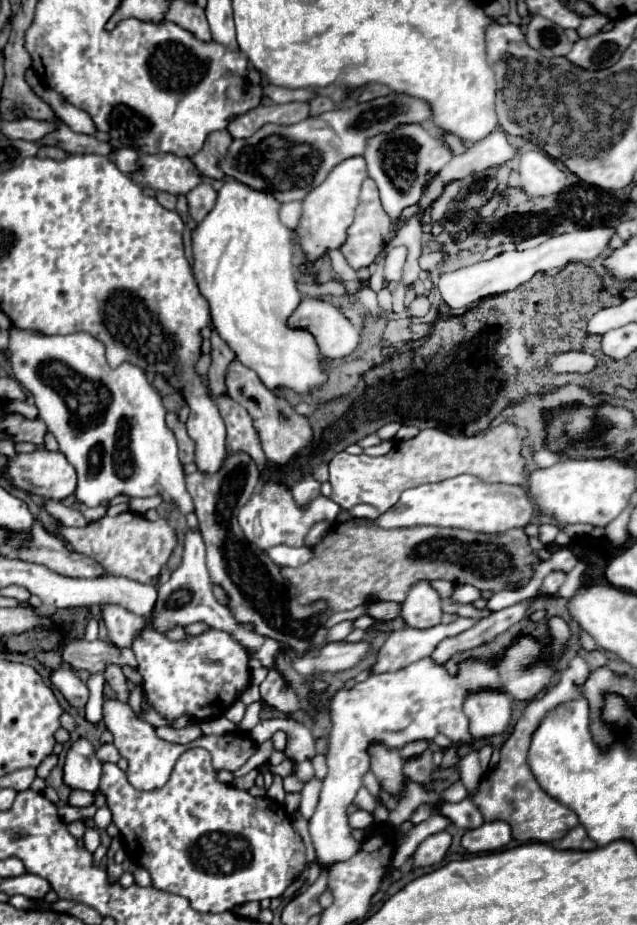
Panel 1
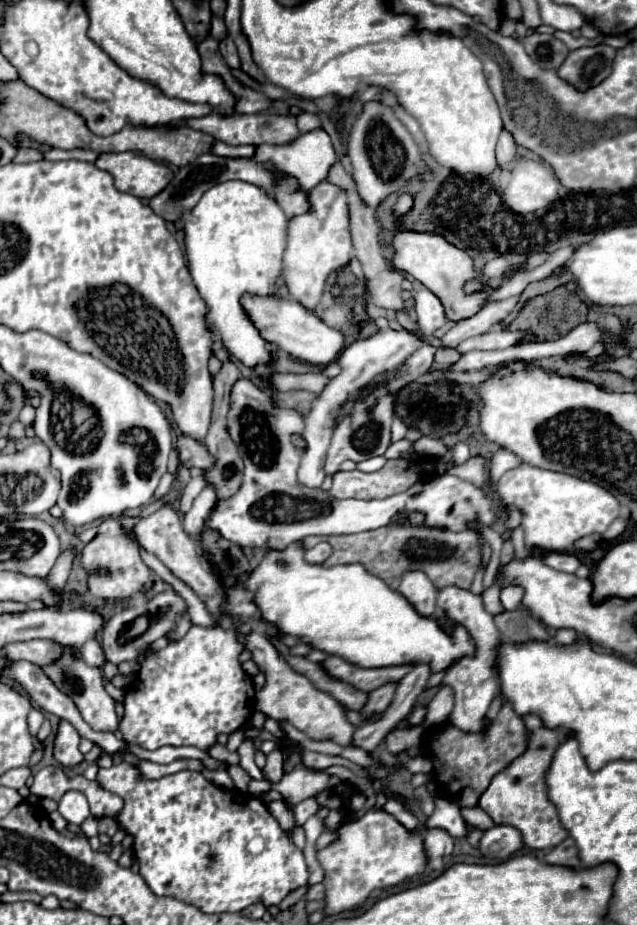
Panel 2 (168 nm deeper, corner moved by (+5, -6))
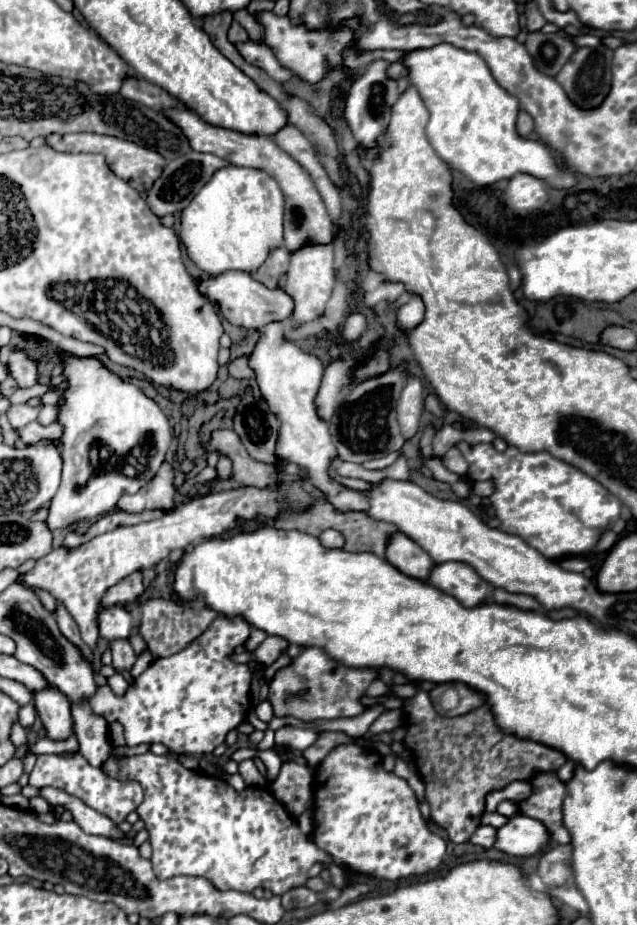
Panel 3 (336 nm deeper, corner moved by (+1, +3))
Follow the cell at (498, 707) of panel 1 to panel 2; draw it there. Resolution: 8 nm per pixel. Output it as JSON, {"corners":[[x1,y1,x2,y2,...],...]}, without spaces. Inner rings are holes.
{"corners":[[444,587,438,591,436,607,442,609,452,621,464,625,476,645,474,657,464,657,460,663,448,669,446,677,442,679,442,686,454,689,454,709,450,715,450,723,454,723,462,731,478,731,482,727,482,721,486,717,486,711,498,693,498,673,496,673,496,651,500,645,500,633,494,625,494,617,484,609,482,595,472,593,470,589,462,587]]}

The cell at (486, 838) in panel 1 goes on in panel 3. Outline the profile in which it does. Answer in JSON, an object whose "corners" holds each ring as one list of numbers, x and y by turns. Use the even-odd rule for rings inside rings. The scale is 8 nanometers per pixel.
{"corners":[[516,814,496,830,494,848,510,856,532,856,548,844,550,836,542,822]]}

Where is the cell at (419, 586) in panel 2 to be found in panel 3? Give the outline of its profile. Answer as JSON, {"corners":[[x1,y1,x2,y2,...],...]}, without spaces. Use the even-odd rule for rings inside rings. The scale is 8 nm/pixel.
{"corners":[[402,532,394,534,394,538,390,540,390,546,386,550,386,560,402,574,422,582,430,580,430,572,434,568,434,560]]}

